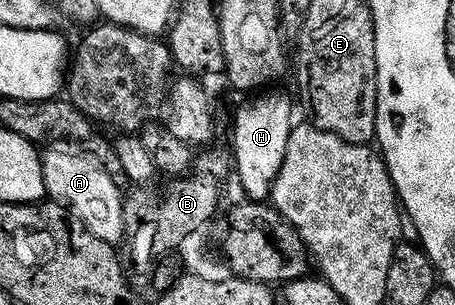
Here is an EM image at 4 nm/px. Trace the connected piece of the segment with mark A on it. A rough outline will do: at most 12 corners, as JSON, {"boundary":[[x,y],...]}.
{"boundary":[[43,149],[47,197],[118,246],[124,194],[98,157]]}

